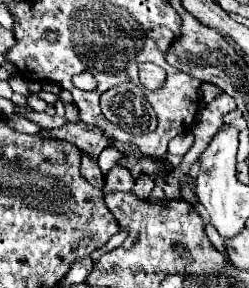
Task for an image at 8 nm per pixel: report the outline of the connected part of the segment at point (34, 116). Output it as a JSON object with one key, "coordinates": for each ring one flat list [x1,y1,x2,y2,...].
{"coordinates":[[30,111,24,115,26,119,30,119,32,123,36,123,38,127,44,127,44,129,54,129,62,123,66,123,66,117,60,117,60,115,46,115,46,113,36,113,36,111]]}

